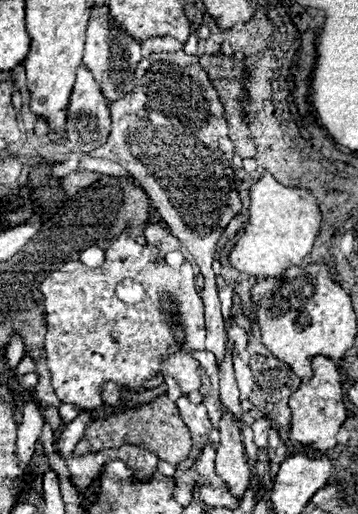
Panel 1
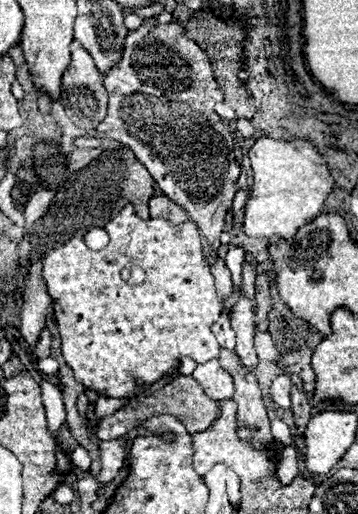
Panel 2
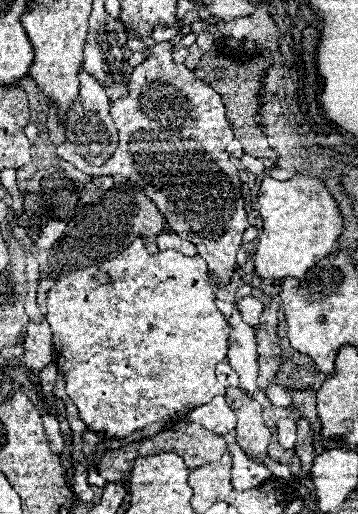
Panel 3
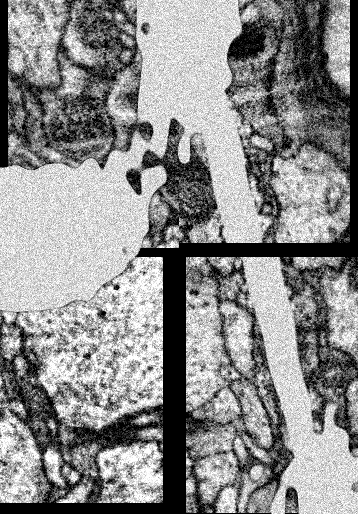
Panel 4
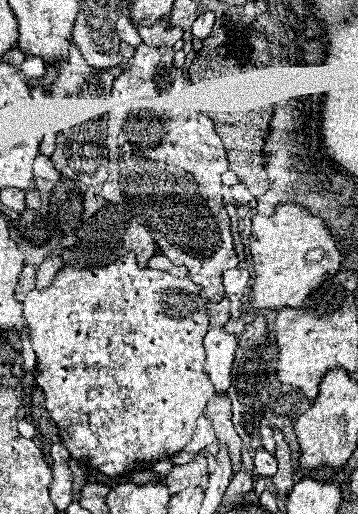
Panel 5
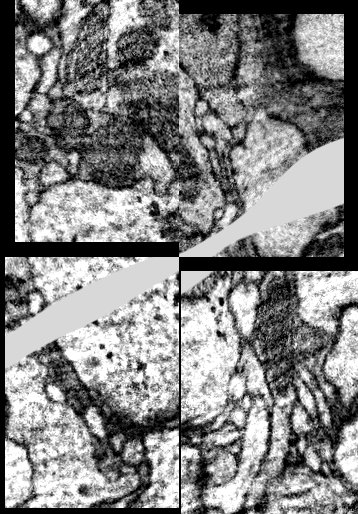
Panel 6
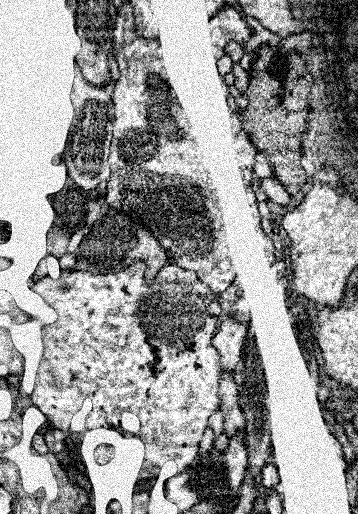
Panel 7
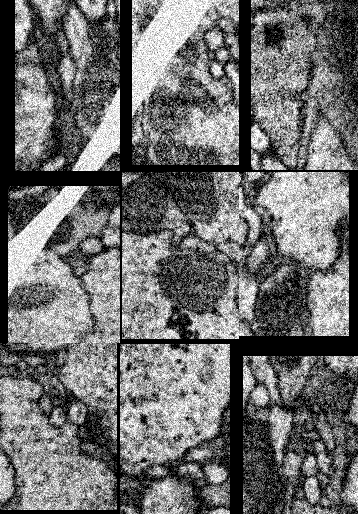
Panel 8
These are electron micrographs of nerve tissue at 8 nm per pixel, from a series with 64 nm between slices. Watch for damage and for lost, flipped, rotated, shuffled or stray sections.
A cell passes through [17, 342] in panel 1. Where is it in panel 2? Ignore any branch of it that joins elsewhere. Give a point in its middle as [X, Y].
[38, 303]

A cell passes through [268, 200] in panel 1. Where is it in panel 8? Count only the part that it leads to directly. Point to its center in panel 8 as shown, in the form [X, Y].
[311, 195]

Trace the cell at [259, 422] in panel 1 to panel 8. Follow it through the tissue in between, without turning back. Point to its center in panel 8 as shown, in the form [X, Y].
[309, 467]

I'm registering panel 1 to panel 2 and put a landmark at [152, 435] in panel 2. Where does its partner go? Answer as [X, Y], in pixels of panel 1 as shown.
[125, 457]

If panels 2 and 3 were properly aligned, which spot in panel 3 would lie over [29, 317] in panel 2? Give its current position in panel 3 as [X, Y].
[32, 353]

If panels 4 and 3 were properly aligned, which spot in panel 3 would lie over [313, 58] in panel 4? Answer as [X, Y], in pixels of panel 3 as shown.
[313, 84]

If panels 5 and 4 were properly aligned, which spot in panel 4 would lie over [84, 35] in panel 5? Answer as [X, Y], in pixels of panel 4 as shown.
[73, 31]

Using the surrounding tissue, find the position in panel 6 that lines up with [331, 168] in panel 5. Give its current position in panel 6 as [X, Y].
[300, 81]

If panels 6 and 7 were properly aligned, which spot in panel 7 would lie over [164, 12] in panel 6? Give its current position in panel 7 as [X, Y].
[170, 118]

